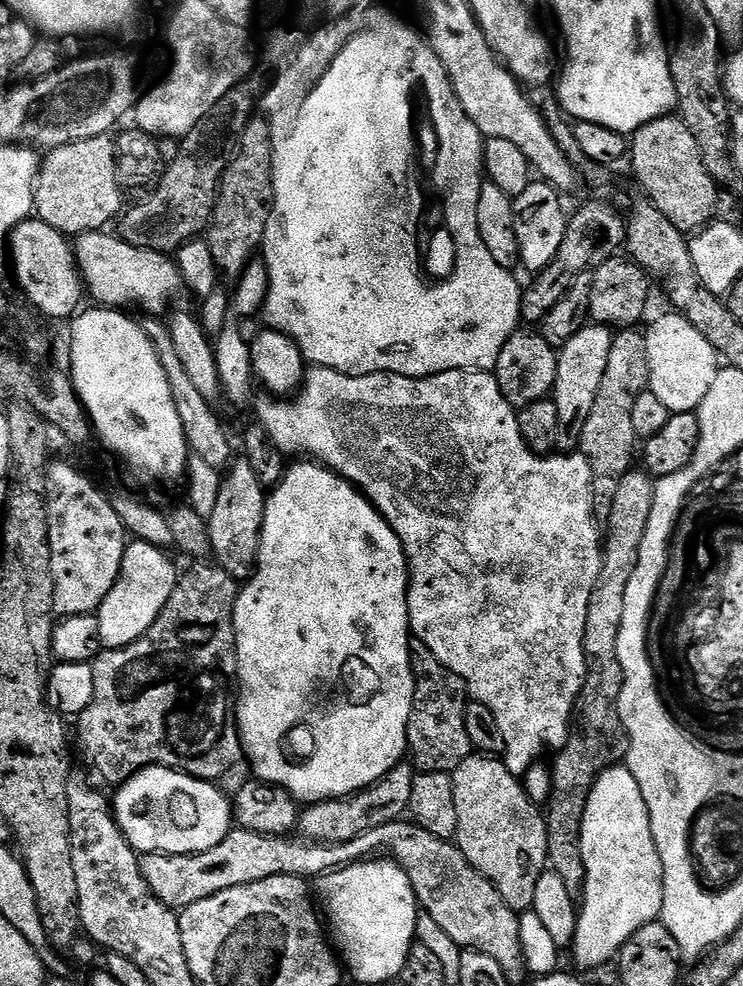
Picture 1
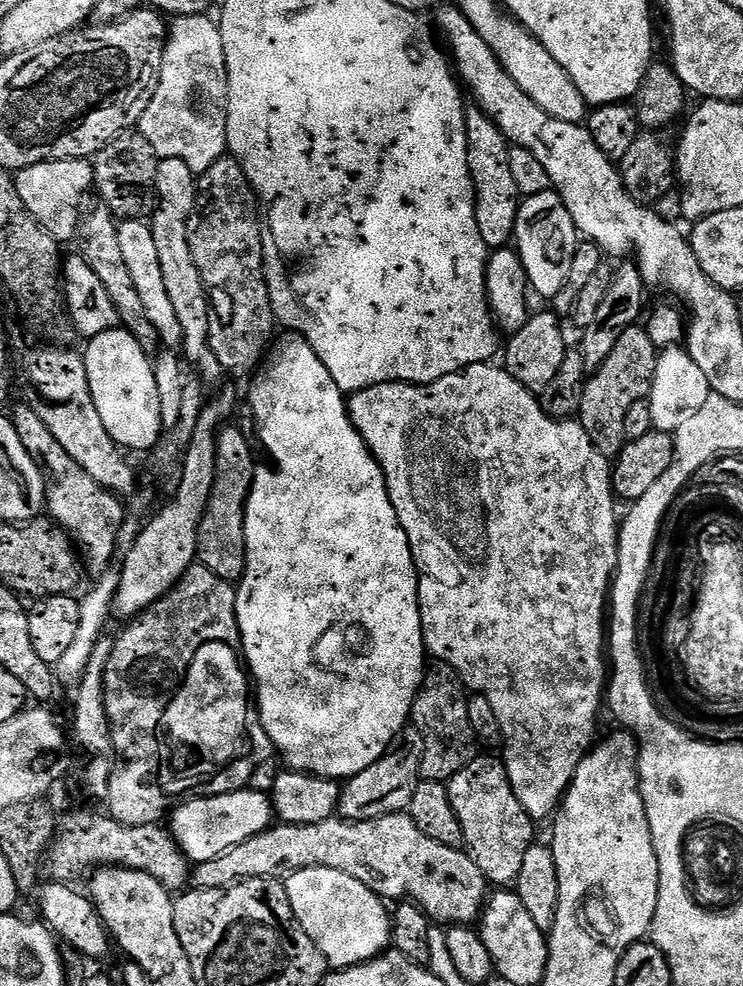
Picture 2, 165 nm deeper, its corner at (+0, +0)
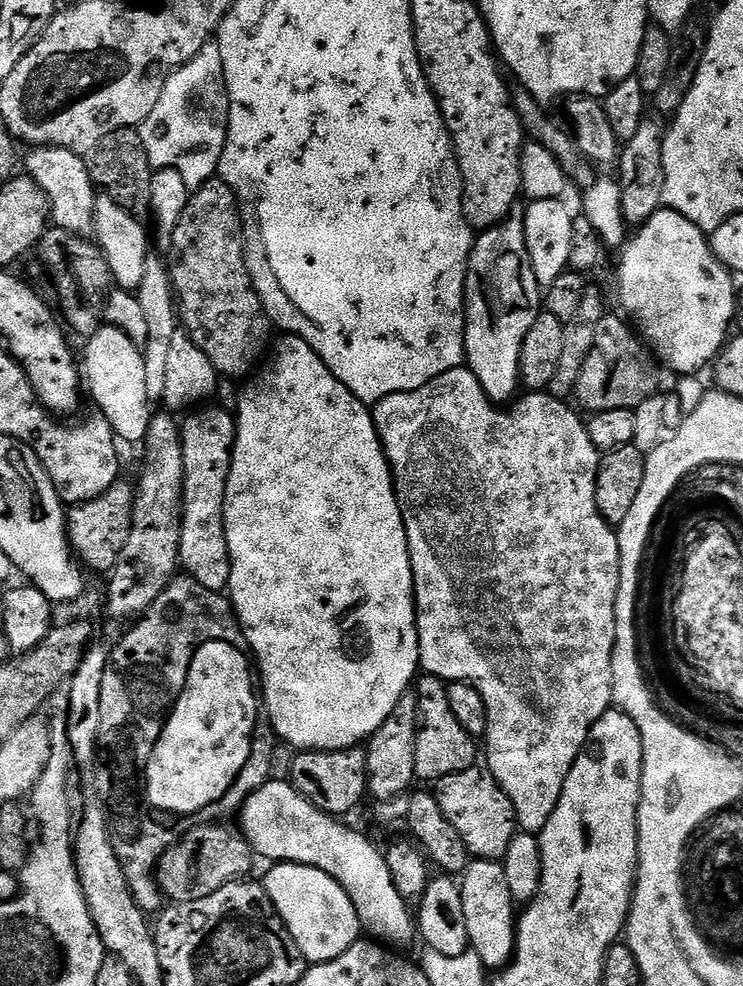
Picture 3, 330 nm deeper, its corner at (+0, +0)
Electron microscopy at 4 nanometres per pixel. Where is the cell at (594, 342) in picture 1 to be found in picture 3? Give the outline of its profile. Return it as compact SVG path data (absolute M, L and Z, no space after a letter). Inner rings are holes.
M646 118L635 131L634 138L630 138L630 142L622 145L618 157L620 209L625 221L632 226L646 223L655 212L659 212L665 207L664 183L666 182L666 174L662 162L662 150L664 149L666 128L663 123L659 124L659 122L661 123L659 119L656 120Z

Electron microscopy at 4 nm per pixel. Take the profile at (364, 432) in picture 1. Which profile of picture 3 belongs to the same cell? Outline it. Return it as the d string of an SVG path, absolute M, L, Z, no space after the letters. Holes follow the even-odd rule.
M461 366L450 370L446 374L442 374L438 378L434 378L430 382L426 382L426 386L422 386L418 390L390 394L386 398L382 398L371 409L371 413L372 420L376 424L376 432L380 435L380 444L384 448L384 457L388 460L389 466L392 467L392 478L396 485L396 500L400 504L400 513L406 526L406 538L408 539L408 549L410 550L414 586L416 587L416 629L418 630L418 646L420 647L419 667L427 675L437 676L438 679L445 682L472 684L478 690L478 694L482 694L482 702L486 702L486 710L488 711L488 733L482 738L483 743L488 743L486 767L492 773L493 778L500 783L502 790L506 790L506 794L516 811L516 823L519 831L539 834L546 826L546 822L550 822L550 814L554 814L554 806L558 806L558 798L562 794L562 786L566 782L566 778L570 774L578 754L583 750L584 745L587 744L588 735L594 726L594 722L598 722L598 718L602 718L602 714L606 714L613 707L612 655L616 645L616 595L620 589L620 538L617 529L613 525L607 524L598 510L596 479L598 478L602 454L596 449L594 442L590 442L588 425L582 419L581 413L575 407L572 409L568 402L565 402L561 397L553 396L547 390L543 392L528 392L524 394L524 397L522 396L515 402L509 403L505 407L509 408L503 412L500 409L503 407L497 401L491 400L486 394L486 390L478 382L478 378L474 378L471 370L466 366Z

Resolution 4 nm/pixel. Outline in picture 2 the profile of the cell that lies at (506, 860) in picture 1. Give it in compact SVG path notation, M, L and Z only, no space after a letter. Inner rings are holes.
M483 756L471 760L447 781L450 802L458 814L458 822L462 822L466 851L478 870L482 870L489 885L512 886L522 870L526 850L530 850L537 839L537 825L532 816L526 814L522 802L518 802L508 781L508 770L503 759L491 760Z

